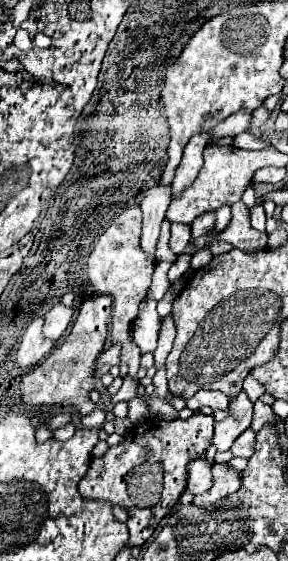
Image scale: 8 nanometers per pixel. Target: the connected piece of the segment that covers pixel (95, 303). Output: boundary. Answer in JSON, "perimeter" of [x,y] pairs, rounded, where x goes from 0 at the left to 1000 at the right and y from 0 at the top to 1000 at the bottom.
{"perimeter":[[[333,526],[285,540],[271,565],[236,594],[236,601],[139,647],[118,661],[76,668],[69,697],[76,715],[132,725],[132,722],[257,722],[278,740],[306,740],[333,729],[333,722],[309,708],[313,693],[326,690],[326,643],[354,626],[375,597],[375,569],[389,558],[389,537],[368,526]]]}

